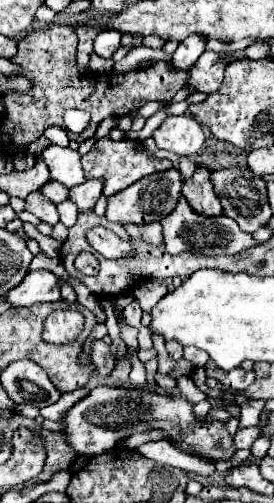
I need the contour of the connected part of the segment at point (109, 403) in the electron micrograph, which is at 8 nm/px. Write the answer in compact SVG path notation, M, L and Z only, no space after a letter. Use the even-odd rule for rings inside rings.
M97 385L89 391L87 397L75 403L59 423L67 443L75 449L77 455L85 455L85 457L95 457L99 453L105 453L113 449L117 441L149 429L169 431L167 439L171 439L179 449L191 451L193 455L205 457L209 461L229 459L235 453L233 439L221 421L207 417L205 423L199 423L193 415L193 403L181 397L171 399L171 397L159 395L149 387L121 389L121 387Z

